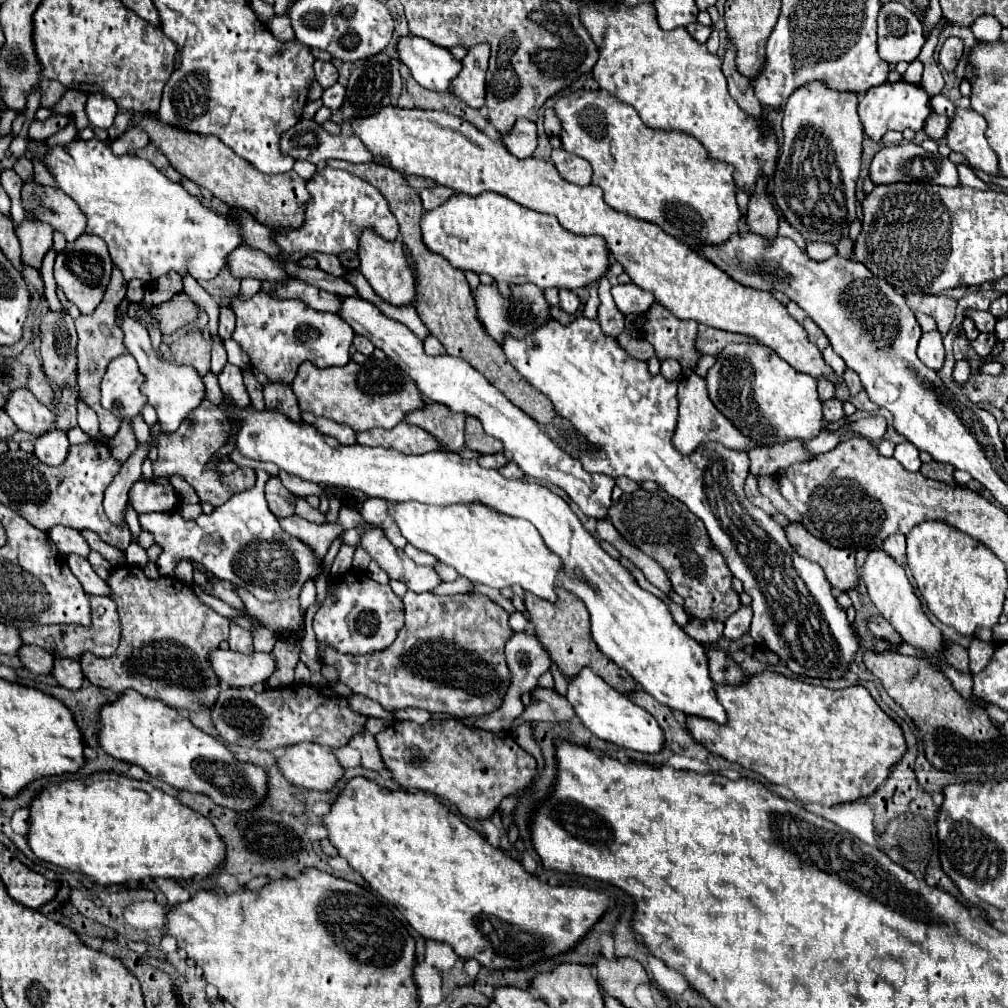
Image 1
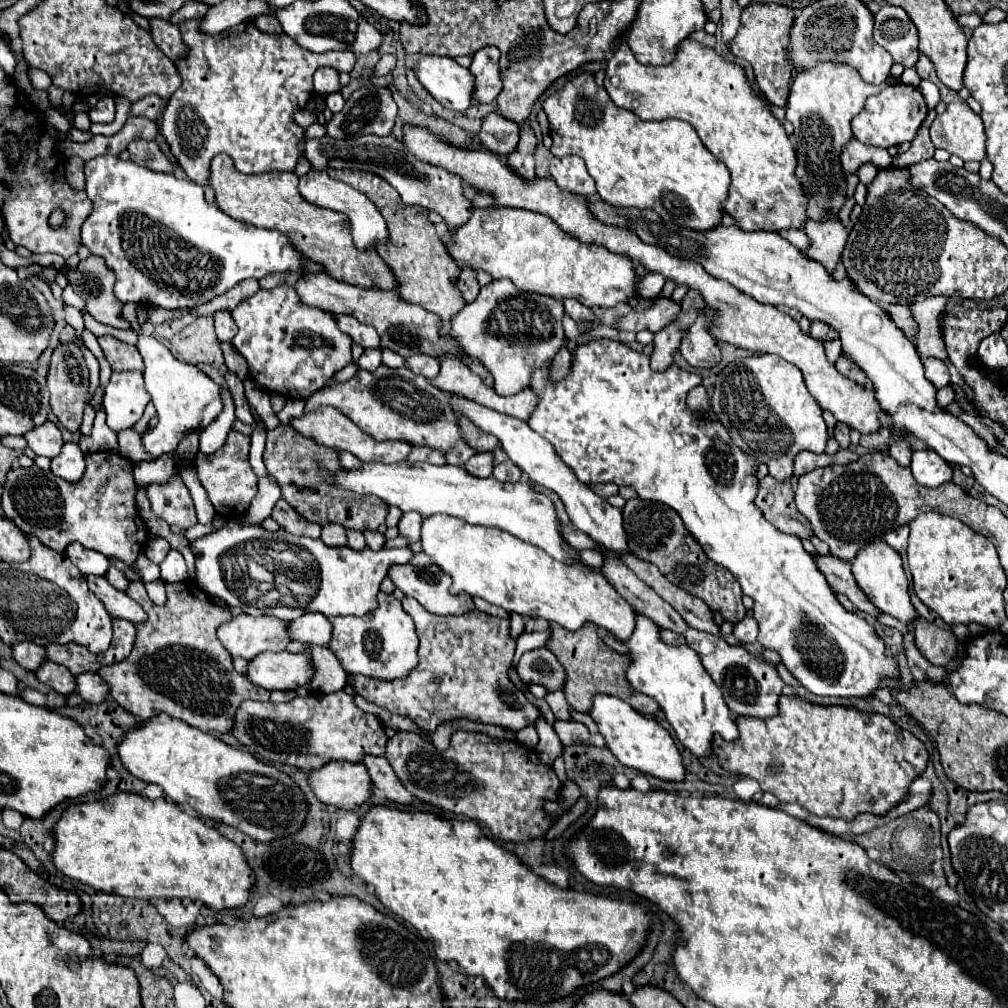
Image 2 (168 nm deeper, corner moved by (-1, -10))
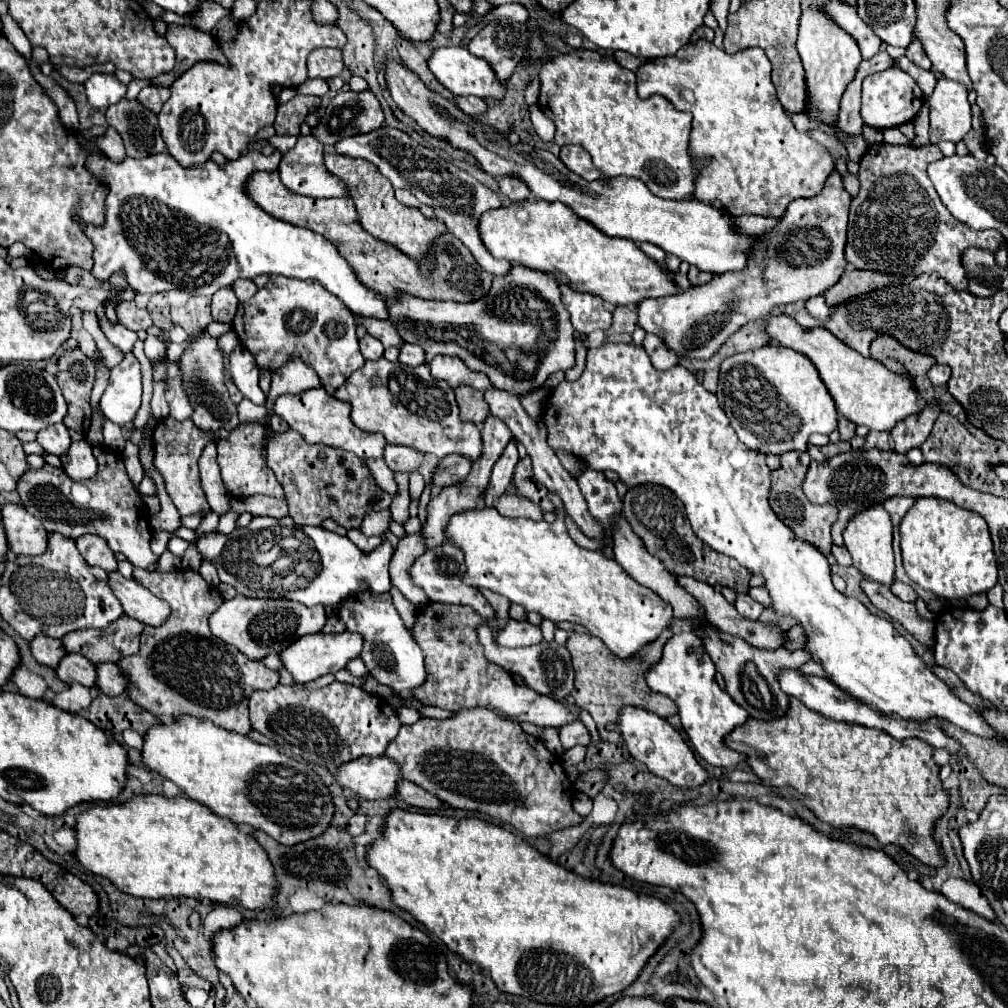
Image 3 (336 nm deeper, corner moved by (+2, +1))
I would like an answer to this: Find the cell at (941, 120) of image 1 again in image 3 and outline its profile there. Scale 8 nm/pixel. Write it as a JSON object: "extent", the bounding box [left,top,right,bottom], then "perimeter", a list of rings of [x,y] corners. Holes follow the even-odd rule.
{"extent":[914,106,930,146],"perimeter":[[[922,106],[922,110],[916,114],[914,118],[914,130],[916,130],[916,138],[914,138],[914,146],[924,146],[924,144],[930,144],[928,140],[928,112],[926,112],[926,106]]]}

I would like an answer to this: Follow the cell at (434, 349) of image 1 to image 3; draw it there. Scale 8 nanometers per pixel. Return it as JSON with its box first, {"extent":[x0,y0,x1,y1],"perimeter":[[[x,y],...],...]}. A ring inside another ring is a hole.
{"extent":[398,344,424,366],"perimeter":[[[404,344],[400,348],[398,362],[408,364],[408,366],[420,366],[420,364],[424,364],[424,350],[416,344]]]}

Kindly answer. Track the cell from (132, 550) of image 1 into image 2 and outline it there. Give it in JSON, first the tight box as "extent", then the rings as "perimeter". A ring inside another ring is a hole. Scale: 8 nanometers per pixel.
{"extent":[159,549,187,583],"perimeter":[[[171,549],[169,555],[165,557],[165,561],[159,565],[161,571],[165,571],[165,565],[167,565],[167,571],[165,575],[161,573],[161,579],[167,581],[167,583],[173,583],[173,581],[183,581],[187,579],[187,567],[185,567],[185,559],[183,555],[177,551],[177,549]]]}

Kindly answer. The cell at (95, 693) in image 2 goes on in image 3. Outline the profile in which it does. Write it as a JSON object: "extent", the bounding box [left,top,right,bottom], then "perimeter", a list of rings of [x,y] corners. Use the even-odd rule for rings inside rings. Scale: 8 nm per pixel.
{"extent":[98,662,130,696],"perimeter":[[[112,662],[98,664],[98,688],[104,694],[118,696],[126,692],[128,684],[130,684],[130,676],[124,676],[118,664],[112,664]]]}

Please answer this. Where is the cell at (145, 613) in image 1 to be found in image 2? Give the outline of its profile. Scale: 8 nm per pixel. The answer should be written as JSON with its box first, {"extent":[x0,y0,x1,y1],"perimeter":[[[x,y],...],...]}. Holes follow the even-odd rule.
{"extent":[99,581,269,733],"perimeter":[[[131,581],[125,593],[131,599],[135,599],[143,607],[143,611],[147,611],[147,619],[143,623],[135,623],[137,639],[135,639],[131,655],[121,663],[99,669],[101,679],[109,685],[111,699],[119,703],[123,709],[133,713],[141,721],[147,721],[149,717],[157,713],[167,713],[205,733],[225,733],[225,731],[231,731],[233,715],[235,715],[235,709],[241,705],[241,701],[247,701],[247,699],[269,701],[269,691],[261,691],[261,687],[253,687],[253,683],[249,683],[241,673],[233,669],[229,651],[225,651],[225,647],[217,639],[217,627],[233,619],[231,611],[219,605],[213,605],[209,595],[201,591],[197,583],[193,581],[169,583],[167,603],[163,607],[155,605],[147,597],[143,581]]]}

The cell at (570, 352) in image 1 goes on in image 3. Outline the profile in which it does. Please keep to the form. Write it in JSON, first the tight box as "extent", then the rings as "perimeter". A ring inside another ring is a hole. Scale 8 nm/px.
{"extent":[544,344,998,738],"perimeter":[[[604,344],[600,348],[592,348],[588,352],[588,362],[586,362],[586,368],[582,372],[582,376],[576,380],[576,382],[560,382],[560,386],[550,394],[548,398],[548,406],[546,406],[546,414],[544,414],[544,424],[548,428],[548,444],[556,450],[556,448],[564,448],[566,452],[574,454],[576,458],[584,460],[588,464],[588,468],[592,470],[614,470],[620,480],[628,486],[636,486],[636,484],[662,484],[666,488],[670,488],[686,506],[686,514],[688,514],[688,520],[692,524],[692,530],[696,532],[696,536],[700,540],[704,540],[710,548],[714,548],[716,552],[720,554],[726,554],[730,558],[736,558],[742,566],[746,566],[754,576],[764,576],[766,578],[766,584],[764,588],[770,592],[772,600],[774,600],[774,610],[780,614],[780,616],[786,616],[790,614],[792,618],[796,618],[804,628],[806,628],[806,636],[808,636],[808,644],[806,648],[812,652],[812,658],[822,662],[828,678],[840,686],[842,690],[846,690],[848,694],[852,694],[854,698],[862,700],[864,704],[868,704],[870,708],[874,710],[880,710],[884,714],[890,714],[890,716],[898,716],[898,718],[904,718],[904,720],[914,720],[914,722],[924,722],[924,720],[946,720],[946,722],[952,722],[956,724],[958,728],[966,730],[966,732],[972,732],[976,736],[982,736],[982,738],[998,738],[998,732],[994,732],[992,726],[988,726],[988,722],[982,718],[982,714],[978,710],[974,710],[972,706],[968,706],[966,702],[962,702],[948,686],[944,680],[940,680],[932,668],[928,664],[924,664],[924,660],[914,652],[912,644],[902,636],[898,634],[898,630],[894,628],[894,624],[884,618],[884,616],[876,616],[872,614],[862,602],[854,600],[854,598],[846,598],[844,594],[840,594],[834,586],[832,586],[832,580],[830,580],[830,564],[828,560],[810,544],[804,544],[802,540],[798,540],[794,536],[794,532],[790,532],[790,528],[786,528],[778,516],[774,514],[770,502],[768,502],[768,496],[770,496],[770,468],[766,466],[766,454],[758,452],[758,450],[750,450],[746,448],[746,444],[742,444],[734,432],[734,428],[730,426],[724,410],[720,408],[718,404],[718,398],[716,394],[708,392],[698,380],[696,376],[686,370],[684,366],[674,366],[666,372],[660,372],[656,370],[652,364],[650,364],[650,358],[648,354],[644,352],[644,348],[638,348],[638,346],[632,346],[632,344]]]}

